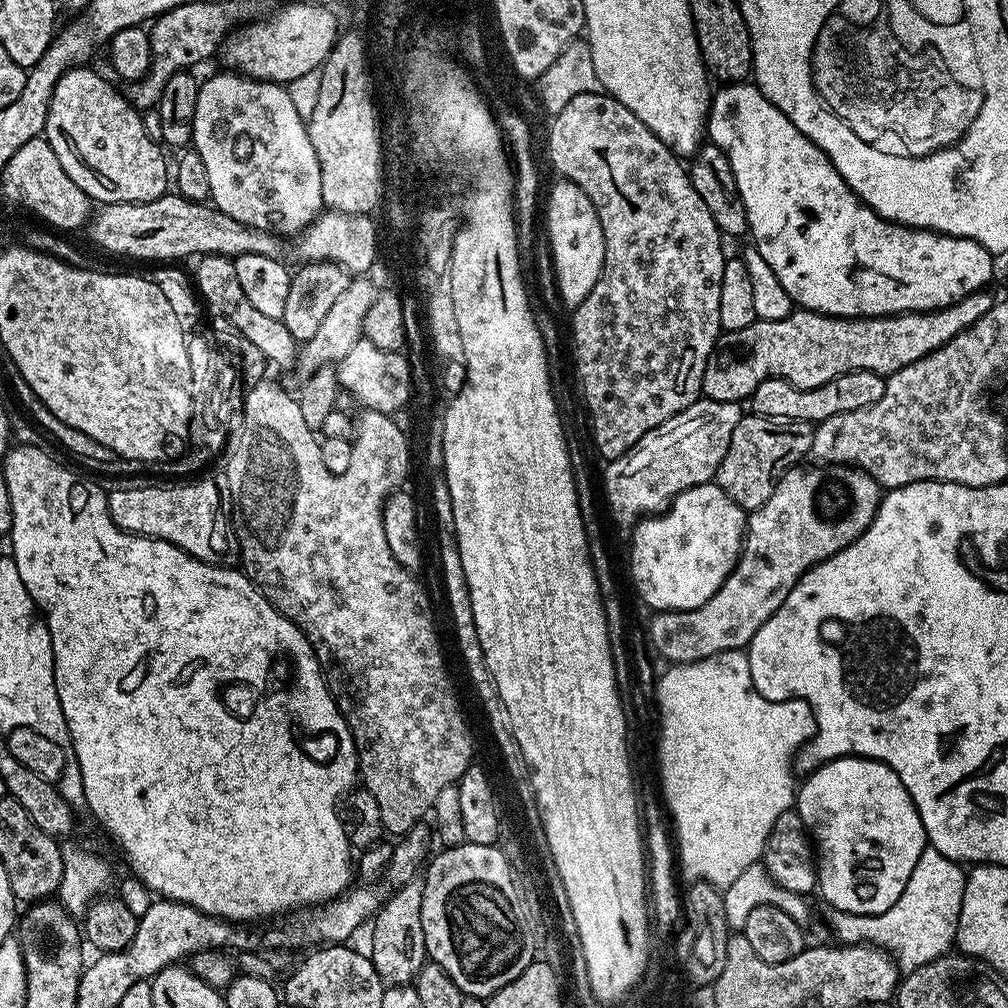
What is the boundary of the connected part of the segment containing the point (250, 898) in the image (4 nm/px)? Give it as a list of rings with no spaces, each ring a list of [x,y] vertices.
[[[20,444],[9,447],[8,455],[3,457],[4,472],[2,478],[6,482],[6,490],[12,507],[12,540],[11,560],[18,566],[18,574],[22,574],[22,582],[26,582],[26,590],[30,598],[36,603],[37,609],[44,617],[44,623],[48,625],[48,633],[52,639],[52,653],[54,654],[54,682],[58,686],[58,702],[62,702],[62,714],[66,714],[66,722],[70,730],[70,738],[74,746],[74,754],[78,766],[82,770],[82,786],[86,790],[86,808],[92,811],[92,816],[116,839],[118,847],[124,851],[132,872],[152,892],[157,892],[157,897],[166,900],[177,900],[183,904],[194,906],[211,916],[217,916],[219,920],[229,922],[252,922],[248,920],[264,920],[267,916],[280,918],[285,914],[295,913],[305,906],[319,906],[327,904],[329,900],[344,895],[354,880],[354,856],[350,851],[346,824],[340,821],[336,813],[336,799],[343,797],[357,783],[358,765],[356,762],[356,743],[348,729],[348,723],[342,718],[334,698],[328,692],[328,684],[324,680],[324,673],[320,670],[320,663],[316,655],[312,653],[310,642],[300,633],[295,624],[290,623],[277,608],[274,607],[256,585],[244,575],[243,571],[232,566],[217,566],[203,564],[195,560],[193,556],[183,552],[181,548],[175,548],[165,540],[151,540],[148,536],[138,536],[135,532],[126,532],[112,521],[108,512],[108,498],[103,487],[100,488],[92,480],[83,480],[76,472],[71,472],[64,464],[59,464],[48,452],[43,452],[43,447],[34,444]]]

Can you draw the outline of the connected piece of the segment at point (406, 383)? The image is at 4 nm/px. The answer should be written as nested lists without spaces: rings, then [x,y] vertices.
[[[361,338],[357,344],[346,353],[335,365],[337,382],[339,387],[349,392],[354,399],[358,400],[360,406],[365,409],[372,409],[375,412],[394,414],[397,410],[403,409],[411,399],[410,374],[407,357],[400,352],[379,350],[372,342]]]

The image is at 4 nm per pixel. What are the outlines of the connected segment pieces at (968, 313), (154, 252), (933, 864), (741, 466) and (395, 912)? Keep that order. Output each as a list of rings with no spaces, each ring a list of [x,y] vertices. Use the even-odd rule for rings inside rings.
[[[981,290],[962,298],[957,304],[933,312],[901,312],[898,316],[824,316],[820,312],[794,310],[786,318],[755,320],[746,326],[746,330],[724,332],[717,340],[706,362],[700,390],[710,400],[744,402],[759,384],[767,380],[785,380],[795,388],[817,388],[854,370],[870,370],[887,378],[918,362],[918,358],[937,352],[943,344],[950,342],[950,338],[978,322],[982,314],[992,309],[993,303],[994,296],[988,290]]]
[[[165,194],[141,204],[105,204],[93,215],[87,232],[97,249],[145,262],[180,262],[176,260],[184,260],[192,255],[196,258],[235,258],[242,254],[262,254],[262,258],[280,260],[285,244],[281,237],[263,228],[247,228],[215,206],[196,204],[175,194]]]
[[[926,846],[914,865],[914,874],[906,882],[906,890],[886,910],[877,916],[855,916],[849,912],[833,911],[832,928],[841,945],[871,944],[883,948],[896,962],[901,973],[907,974],[934,962],[956,943],[958,918],[962,910],[962,894],[966,872],[957,861],[946,858],[936,848]]]
[[[741,415],[734,434],[730,434],[730,446],[726,458],[716,471],[715,484],[733,500],[739,508],[755,510],[760,508],[774,486],[782,479],[789,468],[795,468],[800,460],[812,451],[812,439],[816,433],[810,420],[775,420],[773,416]]]
[[[419,879],[410,881],[406,886],[395,889],[392,897],[381,903],[379,912],[371,921],[372,952],[370,959],[374,970],[385,985],[412,984],[418,970],[428,960],[426,938],[422,934],[422,894],[424,885]]]

